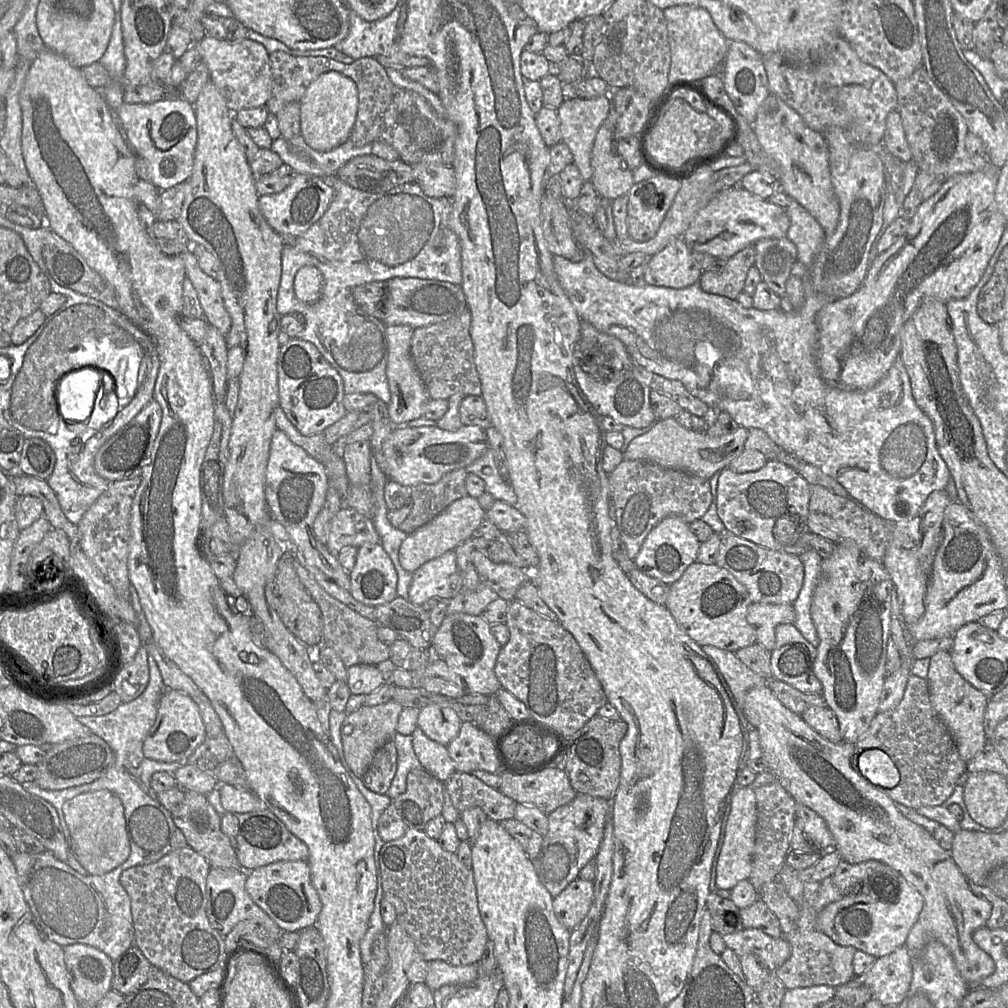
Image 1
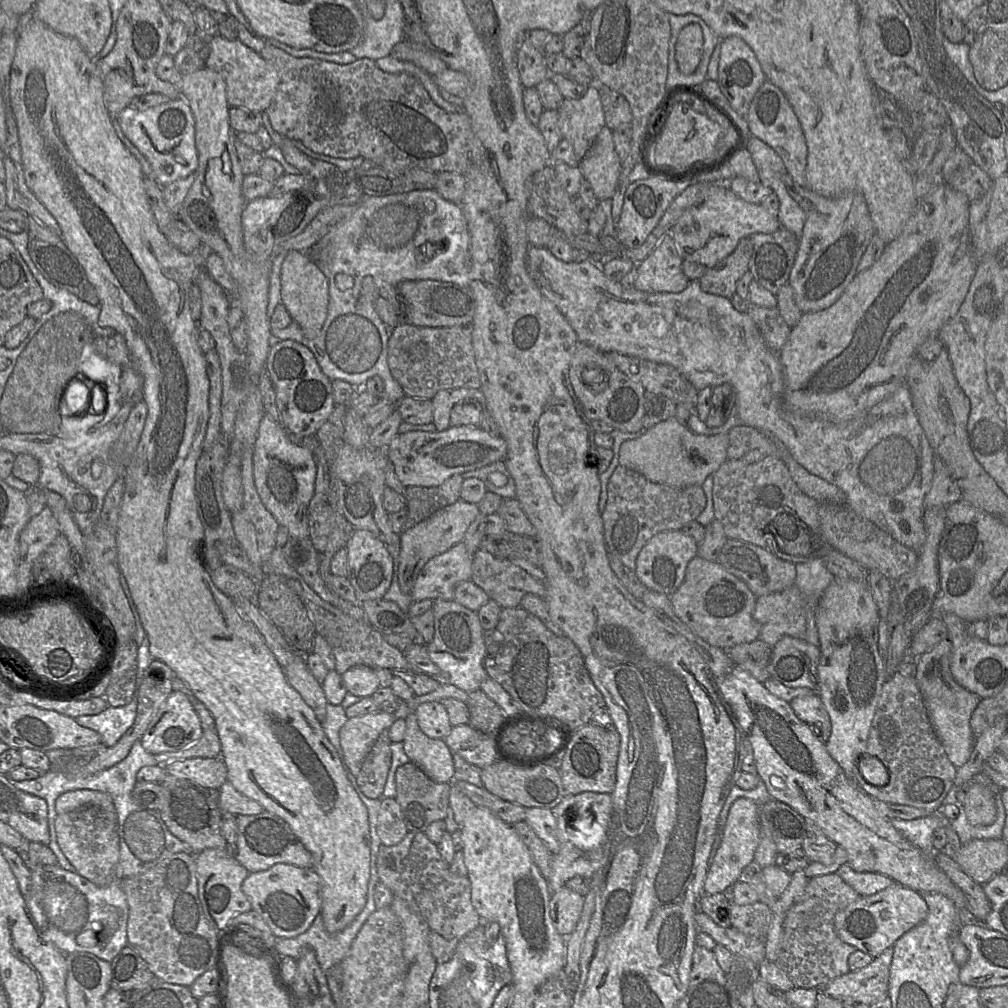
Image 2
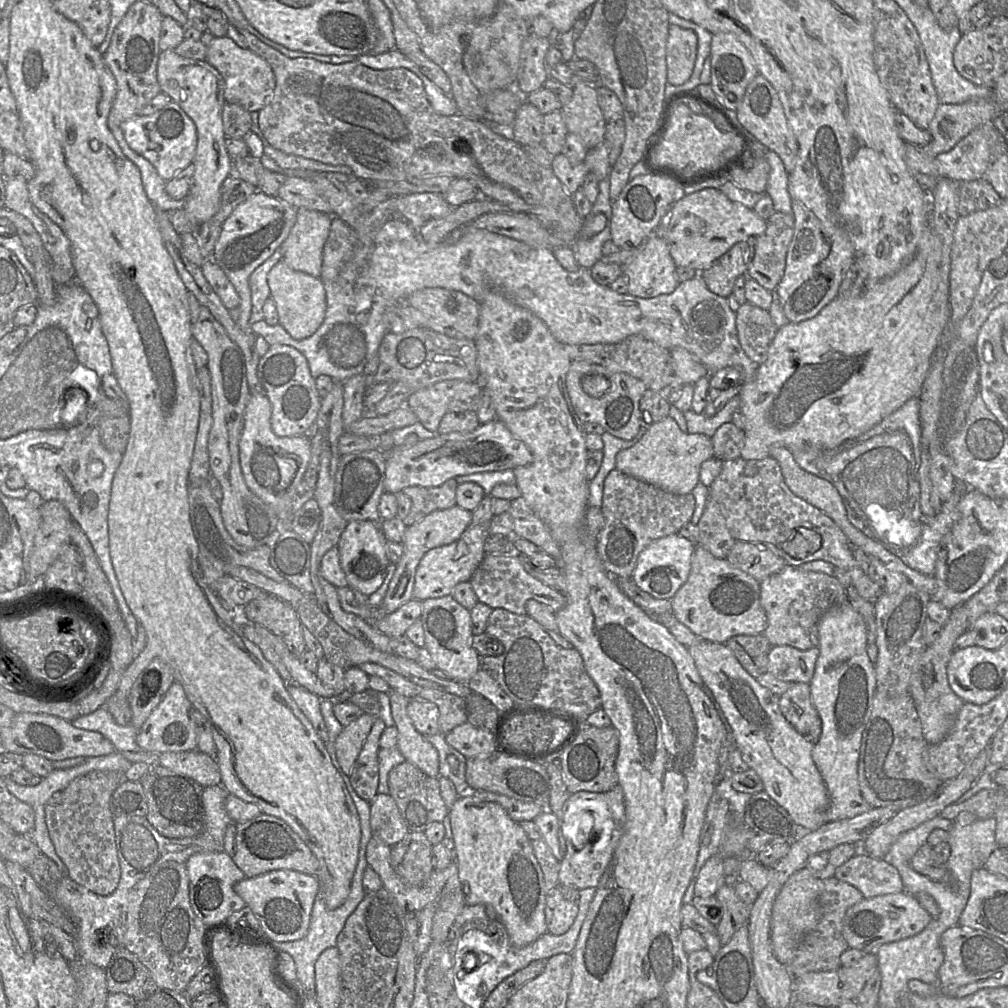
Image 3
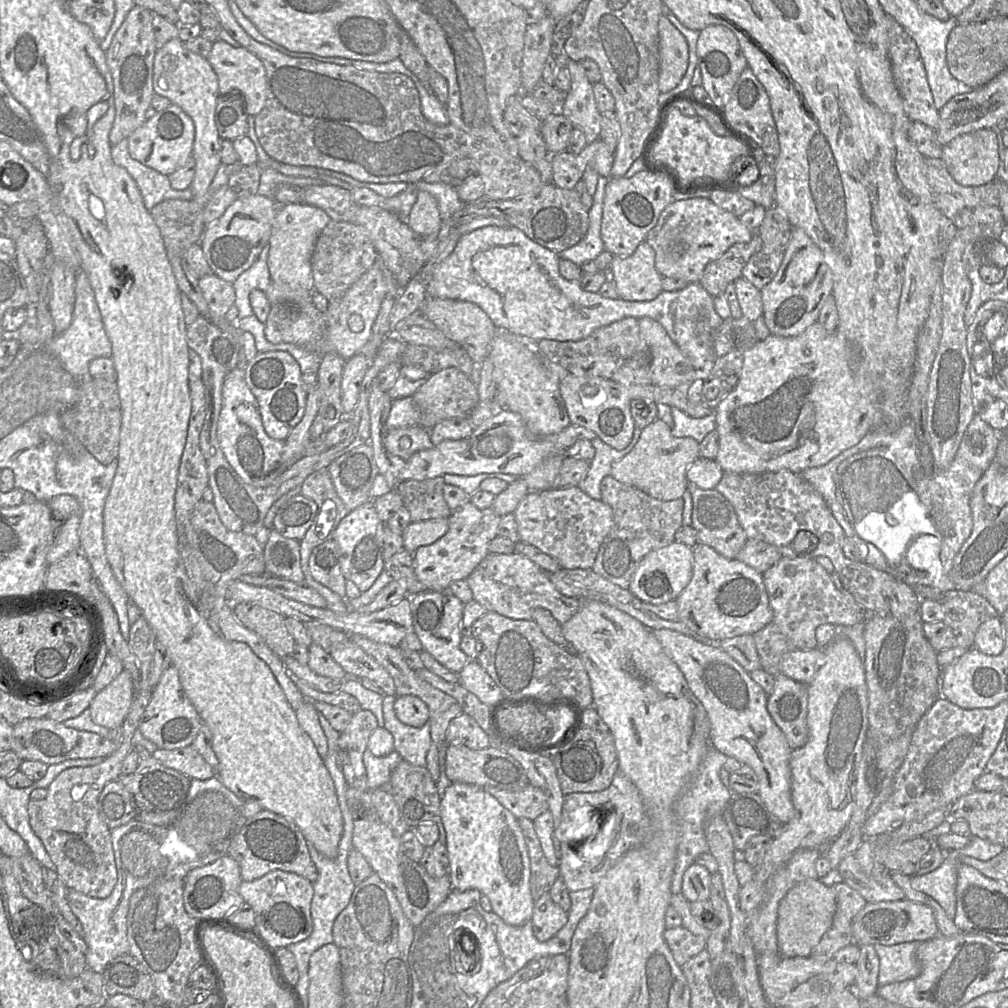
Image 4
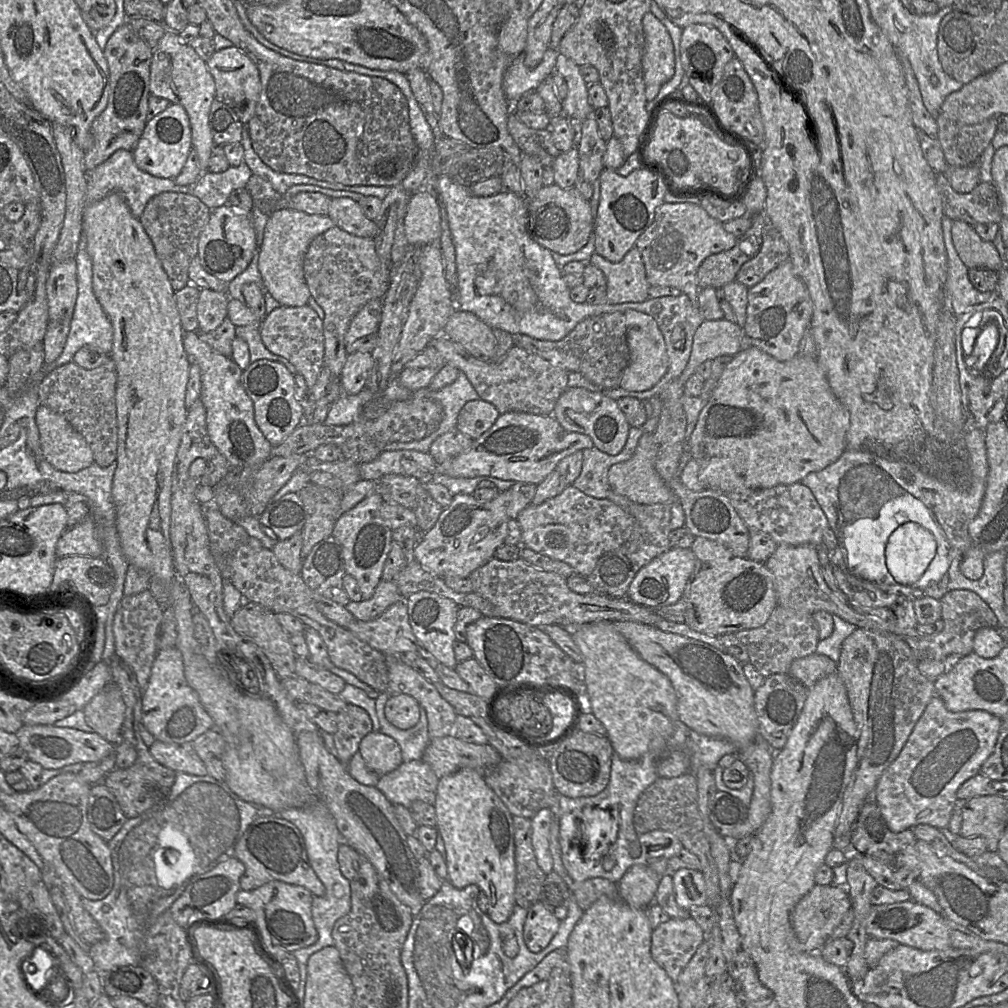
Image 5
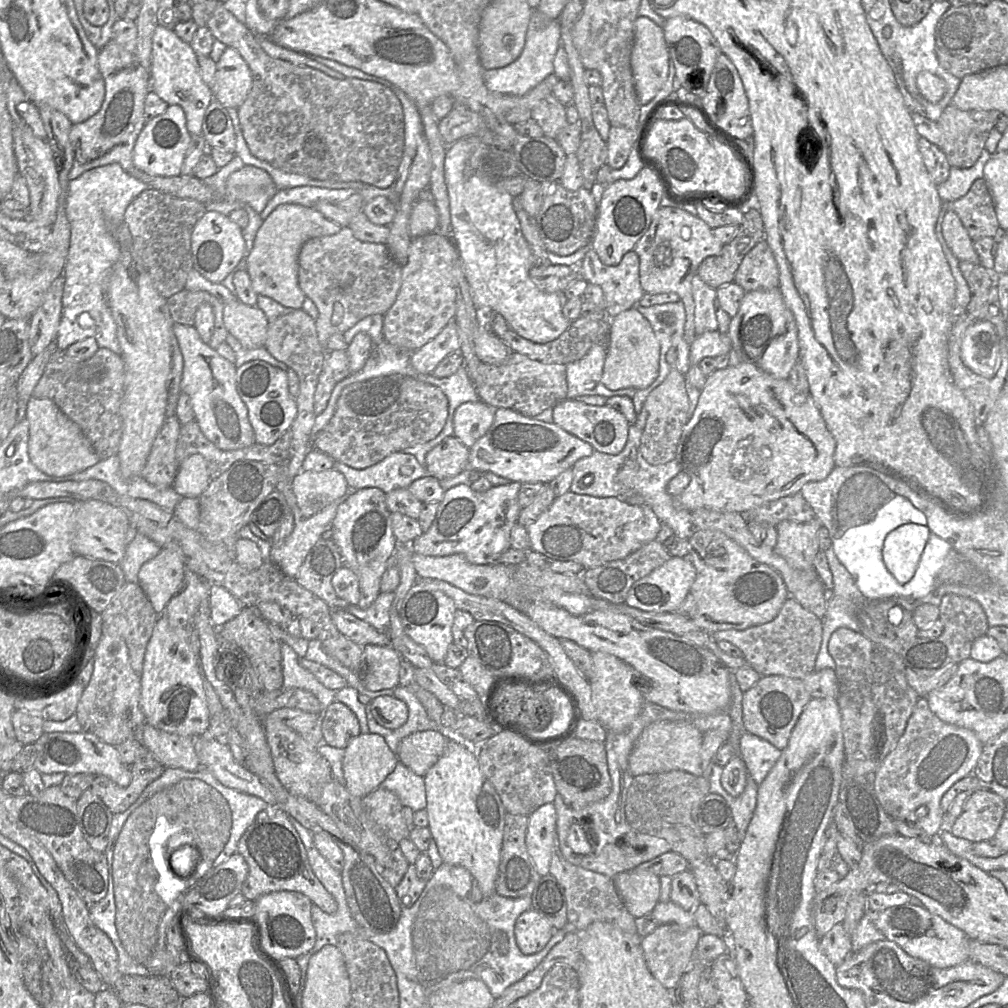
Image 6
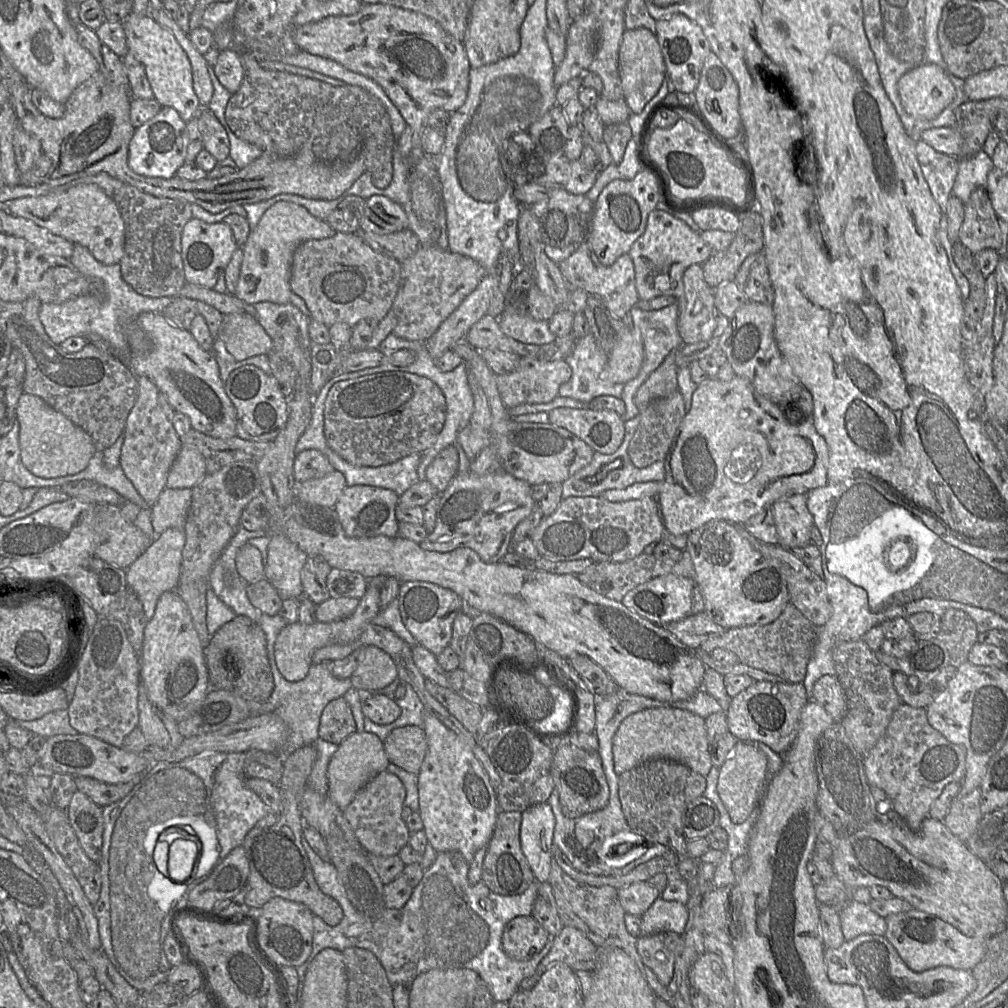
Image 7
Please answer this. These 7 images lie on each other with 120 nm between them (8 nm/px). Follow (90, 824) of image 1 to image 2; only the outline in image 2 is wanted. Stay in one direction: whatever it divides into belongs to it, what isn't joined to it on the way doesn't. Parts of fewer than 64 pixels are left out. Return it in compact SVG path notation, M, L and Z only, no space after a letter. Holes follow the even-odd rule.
M78 789L61 794L55 802L57 814L67 813L83 807L93 806L107 811L115 811L113 800L108 793Z

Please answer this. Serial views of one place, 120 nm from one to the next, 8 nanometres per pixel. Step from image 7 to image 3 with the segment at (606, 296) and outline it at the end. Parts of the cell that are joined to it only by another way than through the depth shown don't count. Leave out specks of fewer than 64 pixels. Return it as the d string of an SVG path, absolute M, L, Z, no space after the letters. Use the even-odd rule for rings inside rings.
M651 235L641 246L638 255L622 266L629 279L627 294L643 299L670 294L678 286L676 269L665 239Z

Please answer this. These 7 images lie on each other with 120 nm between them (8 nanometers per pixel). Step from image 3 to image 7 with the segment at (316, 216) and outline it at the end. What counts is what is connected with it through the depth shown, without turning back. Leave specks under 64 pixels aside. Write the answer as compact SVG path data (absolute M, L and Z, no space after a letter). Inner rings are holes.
M287 201L275 203L265 211L241 247L243 260L234 296L253 305L262 301L289 303L292 294L291 266L295 249L306 240L329 238L335 233L326 220L316 218L306 208Z

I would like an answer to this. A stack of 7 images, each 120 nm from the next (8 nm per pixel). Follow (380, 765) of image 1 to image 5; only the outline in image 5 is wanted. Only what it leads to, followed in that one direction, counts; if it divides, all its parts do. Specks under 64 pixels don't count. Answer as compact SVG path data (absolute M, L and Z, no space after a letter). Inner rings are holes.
M348 704L337 713L338 729L333 734L336 757L345 766L358 752L363 737L372 732L372 720L363 708Z

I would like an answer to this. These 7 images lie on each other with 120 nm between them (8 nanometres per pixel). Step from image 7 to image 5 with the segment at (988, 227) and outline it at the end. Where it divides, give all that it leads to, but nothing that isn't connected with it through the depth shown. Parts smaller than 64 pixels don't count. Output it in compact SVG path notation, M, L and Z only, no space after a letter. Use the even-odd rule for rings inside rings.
M938 173L936 184L942 200L943 215L952 220L963 220L971 226L1000 223L1000 201L993 183L980 182L971 192L958 193L951 187L945 173Z

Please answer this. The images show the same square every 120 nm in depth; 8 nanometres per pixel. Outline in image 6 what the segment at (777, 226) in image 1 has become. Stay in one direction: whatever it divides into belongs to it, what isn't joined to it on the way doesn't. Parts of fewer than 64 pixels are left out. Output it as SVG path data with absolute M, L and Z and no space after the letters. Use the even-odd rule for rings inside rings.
M660 206L652 222L634 246L639 257L639 281L644 293L676 293L685 308L684 339L690 345L696 337L694 329L695 304L692 279L701 262L717 255L723 244L714 237L712 229L697 215L678 207Z

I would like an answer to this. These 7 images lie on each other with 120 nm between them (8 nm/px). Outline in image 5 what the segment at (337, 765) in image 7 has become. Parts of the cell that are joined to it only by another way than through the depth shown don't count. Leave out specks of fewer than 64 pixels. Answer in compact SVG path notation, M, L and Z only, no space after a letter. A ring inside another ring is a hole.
M370 732L360 742L358 752L368 769L379 776L397 769L403 762L399 744L382 732Z

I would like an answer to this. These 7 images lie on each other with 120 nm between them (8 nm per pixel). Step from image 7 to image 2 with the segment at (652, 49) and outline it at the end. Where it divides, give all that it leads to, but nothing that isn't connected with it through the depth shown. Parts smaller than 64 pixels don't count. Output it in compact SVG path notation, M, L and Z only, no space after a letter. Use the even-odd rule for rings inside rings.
M696 23L682 28L675 45L675 59L679 71L684 75L693 74L703 54L703 33Z

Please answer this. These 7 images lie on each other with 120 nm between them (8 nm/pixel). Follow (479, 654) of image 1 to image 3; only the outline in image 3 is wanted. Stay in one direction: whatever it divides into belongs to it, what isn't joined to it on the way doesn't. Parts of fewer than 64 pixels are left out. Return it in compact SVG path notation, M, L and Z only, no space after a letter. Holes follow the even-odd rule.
M450 595L421 602L425 648L440 670L450 679L467 683L479 670L480 655L472 646L470 611L457 603Z

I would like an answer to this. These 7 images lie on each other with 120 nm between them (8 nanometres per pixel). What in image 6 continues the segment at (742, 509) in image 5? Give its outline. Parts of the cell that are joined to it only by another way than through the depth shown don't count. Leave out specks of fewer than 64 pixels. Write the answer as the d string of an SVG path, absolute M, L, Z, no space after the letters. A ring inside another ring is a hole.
M801 492L768 502L741 514L747 522L766 523L775 527L784 520L804 523L816 518L814 510Z

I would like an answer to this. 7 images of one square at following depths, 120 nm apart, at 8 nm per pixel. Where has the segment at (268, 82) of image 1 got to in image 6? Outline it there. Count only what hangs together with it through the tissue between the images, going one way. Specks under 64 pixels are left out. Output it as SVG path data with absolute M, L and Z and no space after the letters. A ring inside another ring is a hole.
M227 47L216 62L216 72L212 92L214 99L225 108L238 109L252 87L252 73L239 54L233 48Z

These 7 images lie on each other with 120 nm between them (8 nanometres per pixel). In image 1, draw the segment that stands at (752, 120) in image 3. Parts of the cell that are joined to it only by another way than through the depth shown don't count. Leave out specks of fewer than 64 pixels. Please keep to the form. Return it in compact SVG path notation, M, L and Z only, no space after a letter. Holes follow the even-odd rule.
M772 93L760 105L752 127L762 149L779 165L781 190L803 206L826 235L832 234L840 206L831 182L829 149L823 134L809 128L794 109Z

